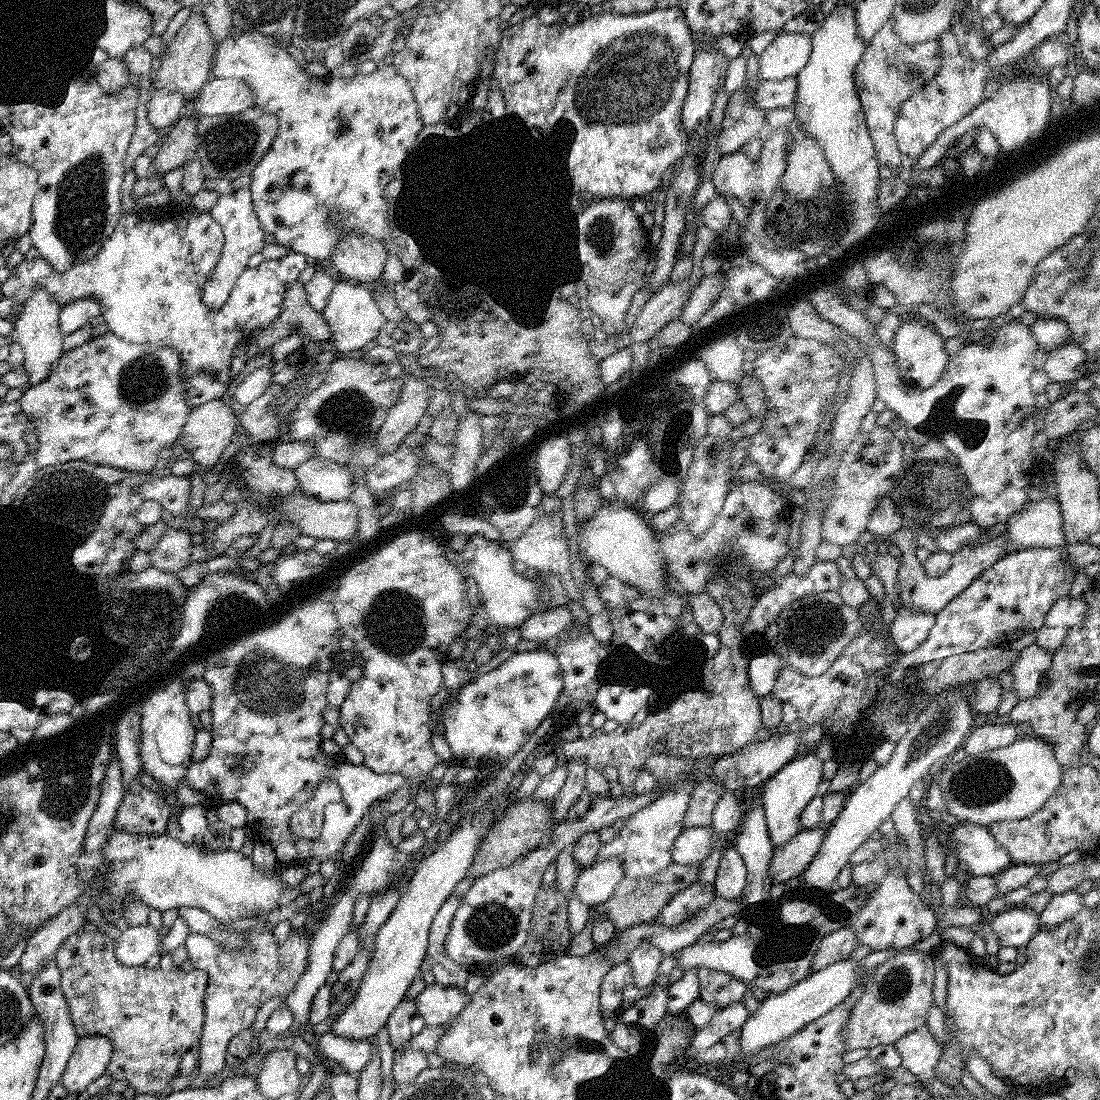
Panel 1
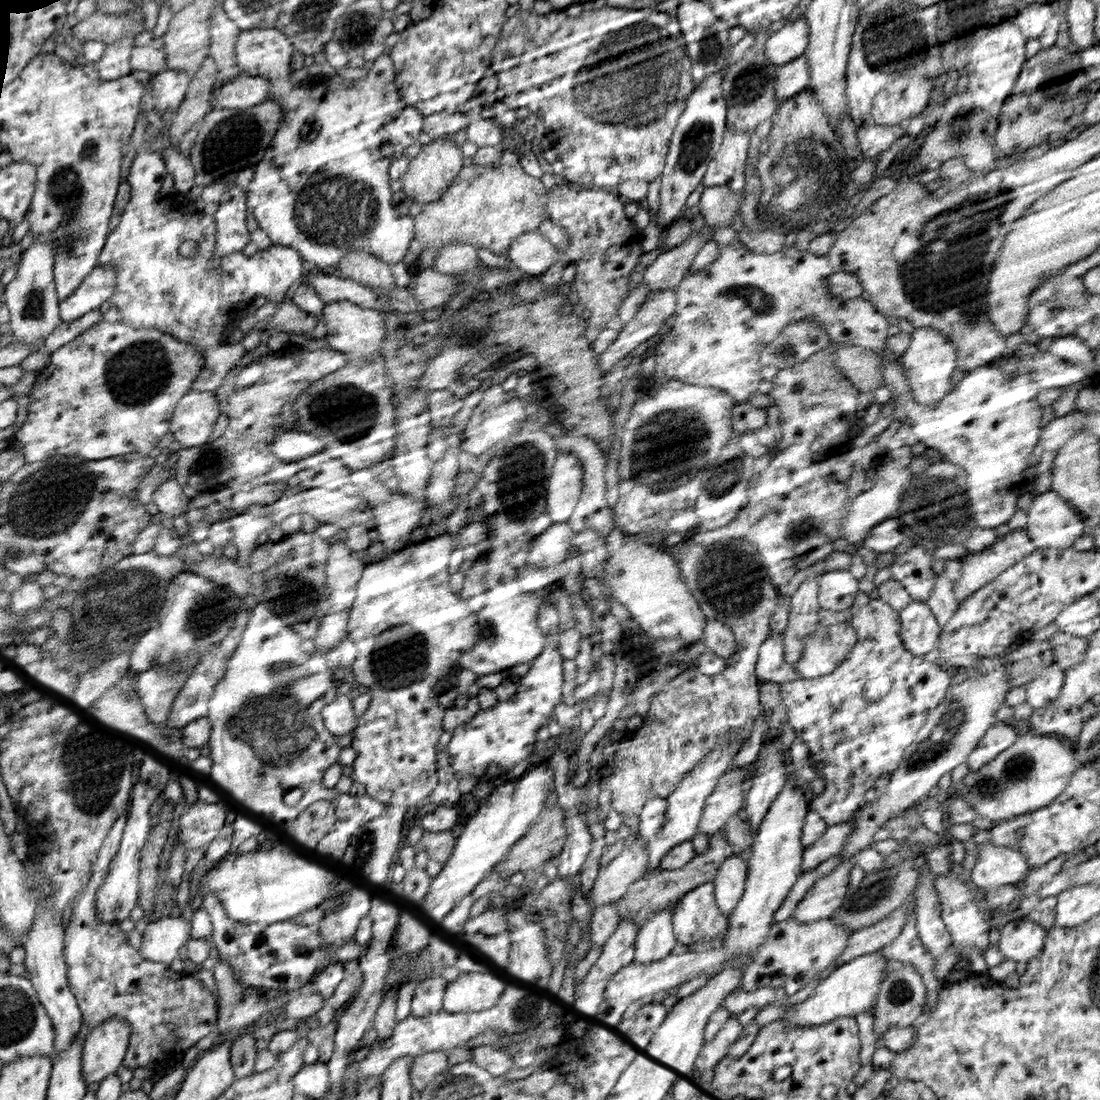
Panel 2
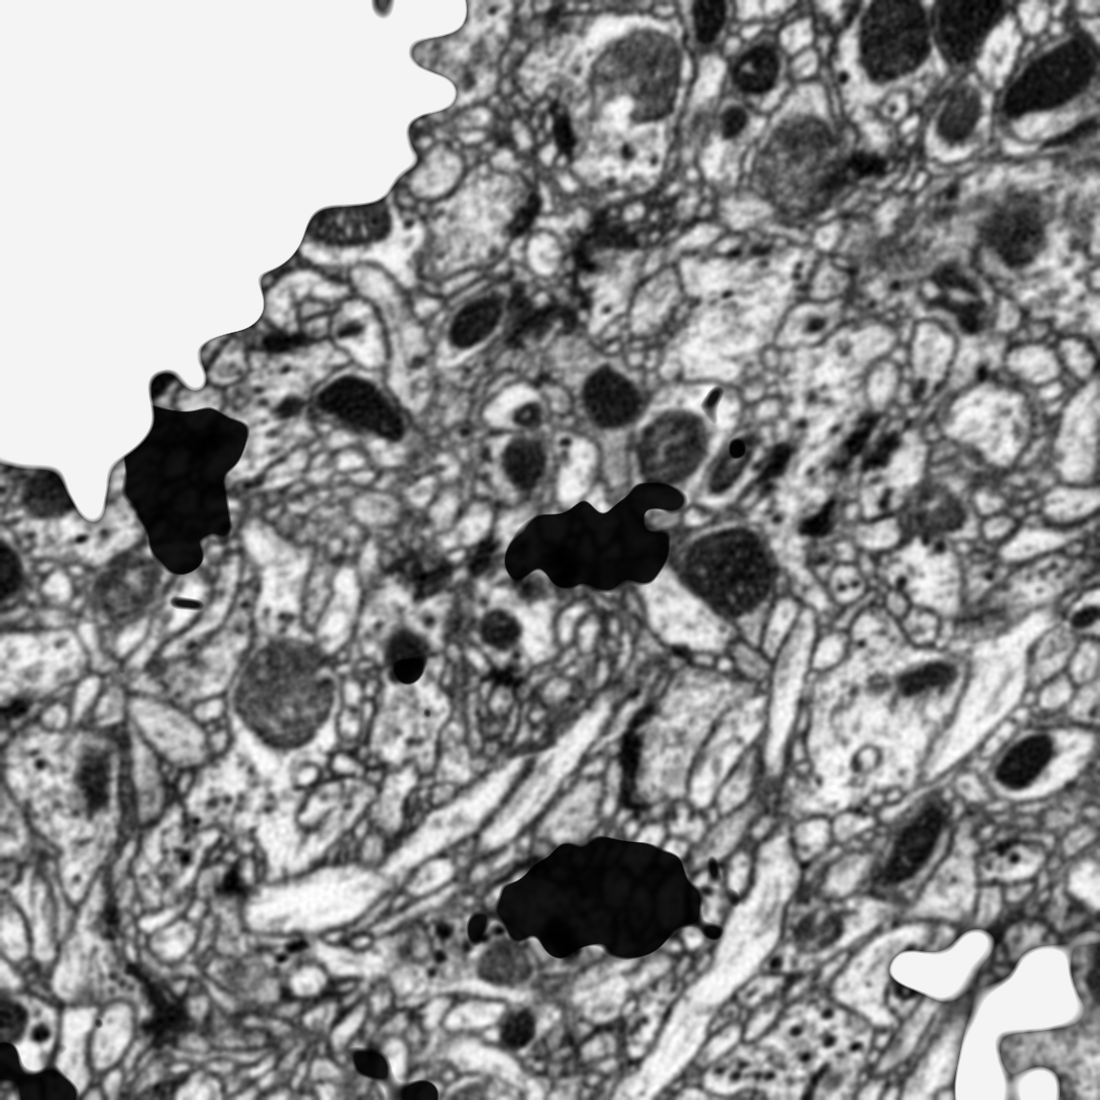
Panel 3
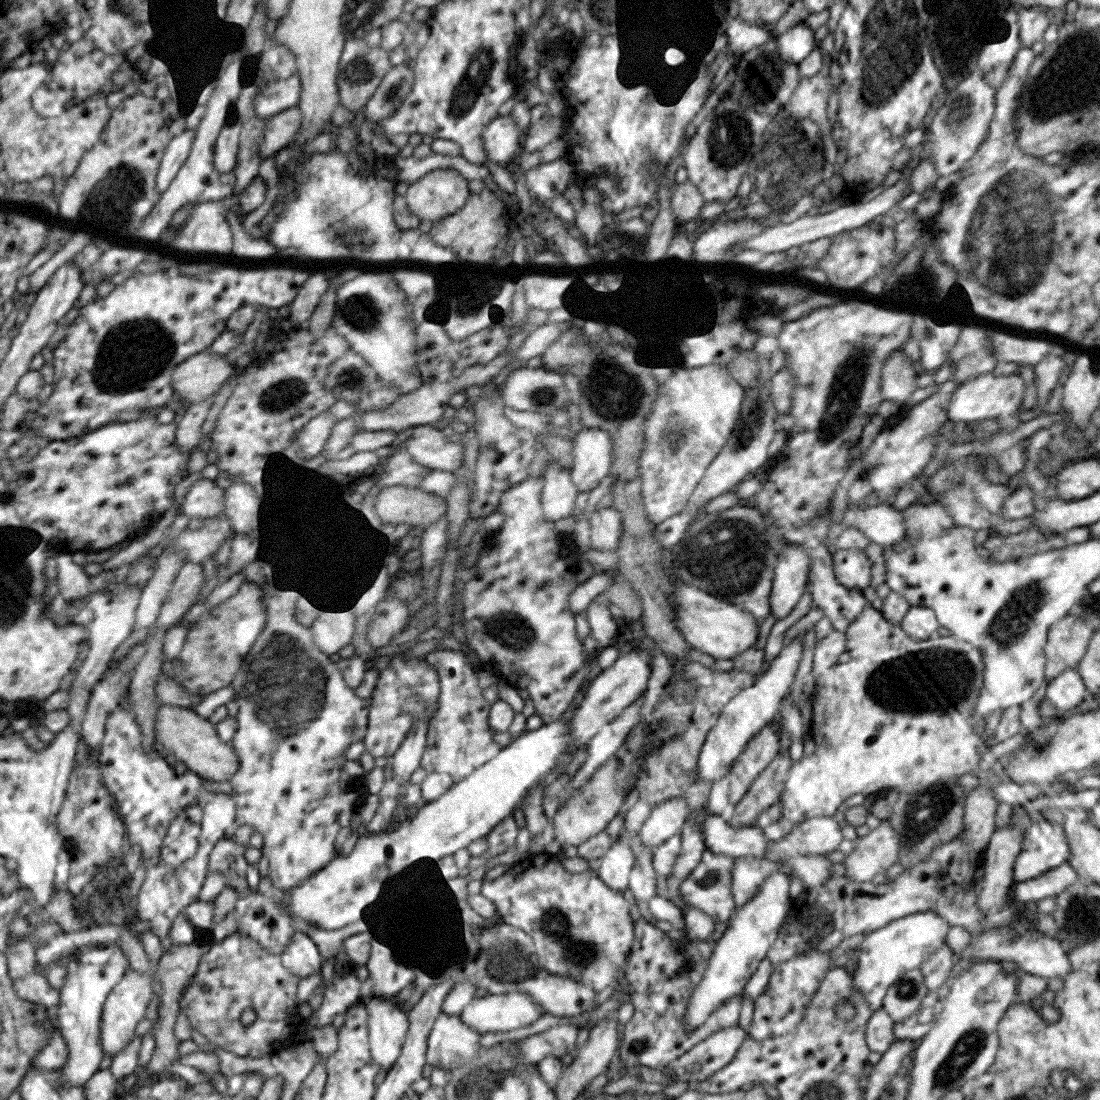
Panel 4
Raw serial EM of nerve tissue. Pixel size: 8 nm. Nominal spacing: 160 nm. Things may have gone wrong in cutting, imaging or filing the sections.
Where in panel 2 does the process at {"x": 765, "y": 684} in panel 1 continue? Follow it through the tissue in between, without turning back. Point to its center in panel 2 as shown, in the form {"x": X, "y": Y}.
{"x": 771, "y": 666}

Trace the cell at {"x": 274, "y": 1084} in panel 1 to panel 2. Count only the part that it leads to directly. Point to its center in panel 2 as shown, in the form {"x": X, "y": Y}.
{"x": 313, "y": 1079}

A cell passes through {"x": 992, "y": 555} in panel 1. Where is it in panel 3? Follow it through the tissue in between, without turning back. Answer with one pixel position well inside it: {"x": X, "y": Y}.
{"x": 1035, "y": 537}

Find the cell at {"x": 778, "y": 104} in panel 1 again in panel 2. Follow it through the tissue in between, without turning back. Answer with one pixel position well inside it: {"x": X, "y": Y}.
{"x": 791, "y": 79}

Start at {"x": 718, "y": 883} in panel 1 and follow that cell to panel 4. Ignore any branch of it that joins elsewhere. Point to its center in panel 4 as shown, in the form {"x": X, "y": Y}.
{"x": 747, "y": 874}

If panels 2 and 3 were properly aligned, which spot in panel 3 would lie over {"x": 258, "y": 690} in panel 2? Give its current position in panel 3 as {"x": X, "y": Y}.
{"x": 267, "y": 675}

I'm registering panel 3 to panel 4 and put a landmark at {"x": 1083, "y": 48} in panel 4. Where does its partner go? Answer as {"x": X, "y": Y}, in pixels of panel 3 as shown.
{"x": 1084, "y": 37}

